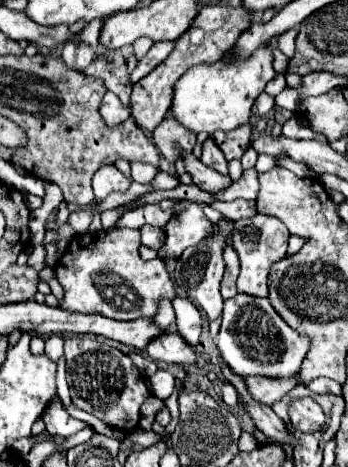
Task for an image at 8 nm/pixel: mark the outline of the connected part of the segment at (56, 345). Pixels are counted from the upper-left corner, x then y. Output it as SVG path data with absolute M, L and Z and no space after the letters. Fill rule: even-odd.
M63 337L57 339L45 339L45 355L51 361L59 361L63 357Z

